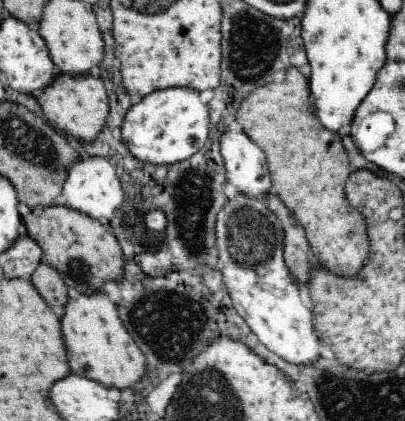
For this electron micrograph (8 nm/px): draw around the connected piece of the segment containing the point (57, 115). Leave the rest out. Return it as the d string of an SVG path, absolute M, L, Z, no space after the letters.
M58 74L56 79L37 97L40 109L56 129L73 137L73 139L94 143L110 113L110 98L104 82L99 78L86 75Z

